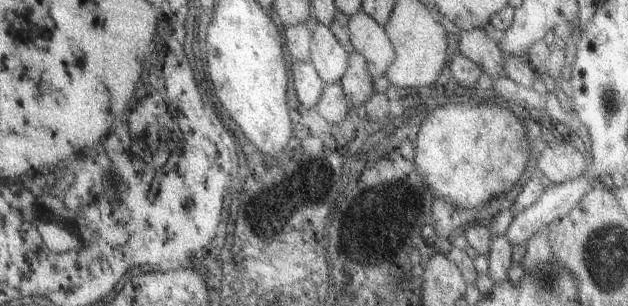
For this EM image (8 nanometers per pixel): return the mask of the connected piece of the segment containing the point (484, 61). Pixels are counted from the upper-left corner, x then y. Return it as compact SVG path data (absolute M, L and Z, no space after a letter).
M482 28L459 30L457 50L465 59L477 65L481 74L485 74L488 79L506 77L501 67L502 53L497 44L485 35Z

